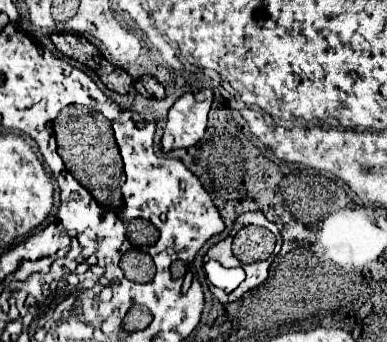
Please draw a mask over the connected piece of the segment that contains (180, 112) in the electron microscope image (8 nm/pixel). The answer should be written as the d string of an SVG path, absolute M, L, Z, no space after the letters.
M211 90L181 96L167 114L167 134L175 138L173 148L189 148L199 142L207 128L207 112L213 102Z

